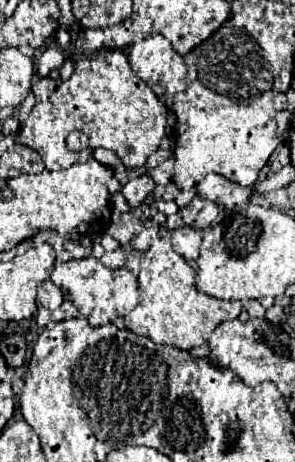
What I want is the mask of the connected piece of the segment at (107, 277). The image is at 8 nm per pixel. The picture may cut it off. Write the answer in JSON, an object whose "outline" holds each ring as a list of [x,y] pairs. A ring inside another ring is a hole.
{"outline":[[[92,255],[82,257],[82,259],[68,259],[62,263],[54,263],[50,281],[56,287],[70,293],[72,303],[78,307],[80,315],[94,327],[104,325],[104,323],[114,323],[116,317],[124,317],[126,313],[130,313],[142,299],[140,283],[130,269],[126,267],[110,269]]]}

